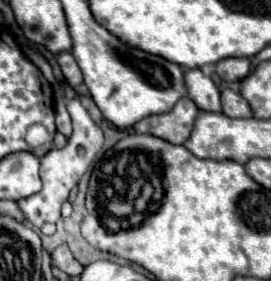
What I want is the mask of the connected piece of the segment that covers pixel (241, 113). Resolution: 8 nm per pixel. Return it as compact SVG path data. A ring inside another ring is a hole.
M233 89L221 91L221 107L227 117L251 117L253 115L247 101Z

